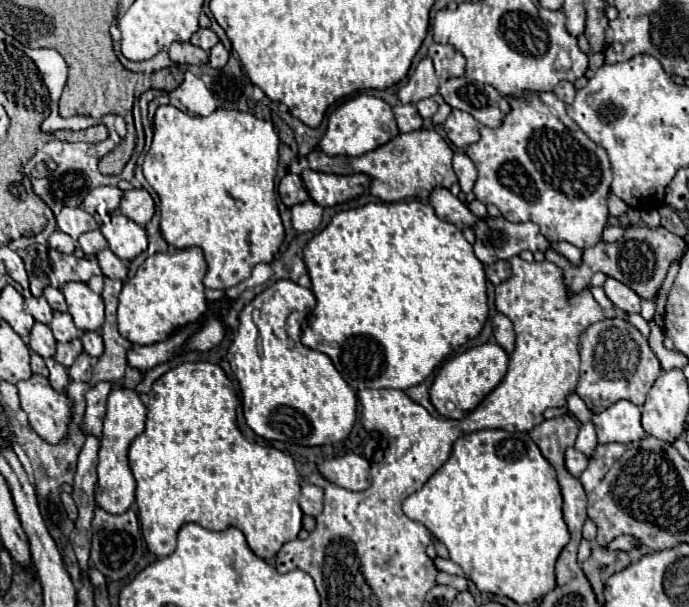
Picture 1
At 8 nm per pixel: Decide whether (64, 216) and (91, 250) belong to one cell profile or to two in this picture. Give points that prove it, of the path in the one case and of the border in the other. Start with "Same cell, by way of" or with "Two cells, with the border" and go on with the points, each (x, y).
Two cells, with the border (77, 241), (78, 238), (82, 234), (84, 234), (84, 232), (89, 232), (90, 230), (97, 229)

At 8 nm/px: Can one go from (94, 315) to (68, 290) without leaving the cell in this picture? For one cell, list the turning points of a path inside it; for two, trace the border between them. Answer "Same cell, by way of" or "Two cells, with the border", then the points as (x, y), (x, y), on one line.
Same cell, by way of (87, 293)

